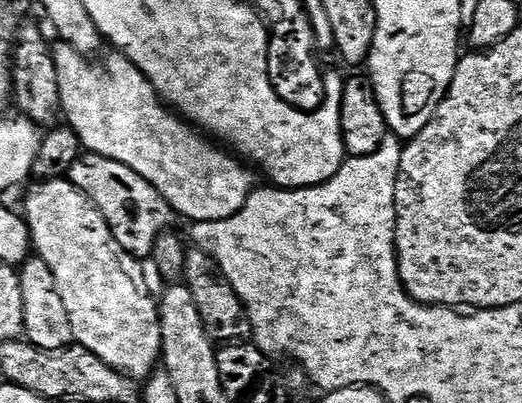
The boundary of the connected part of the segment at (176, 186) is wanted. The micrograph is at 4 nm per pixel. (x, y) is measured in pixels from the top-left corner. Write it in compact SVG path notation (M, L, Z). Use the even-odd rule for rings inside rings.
M55 42L52 50L56 61L56 77L60 81L61 114L66 115L65 122L89 154L120 161L120 165L128 165L128 169L140 173L144 181L151 183L166 198L173 211L181 218L183 215L190 219L191 224L220 221L244 209L244 203L256 190L255 172L239 156L211 141L197 127L167 107L148 77L144 77L144 73L140 73L140 69L136 69L130 59L121 53L114 53L106 67L101 67L94 63L98 61L81 55L67 43Z

